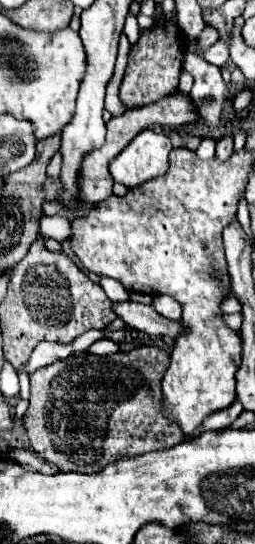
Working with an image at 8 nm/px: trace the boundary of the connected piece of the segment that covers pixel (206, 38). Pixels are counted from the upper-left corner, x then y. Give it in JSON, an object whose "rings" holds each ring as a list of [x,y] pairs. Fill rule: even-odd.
{"rings":[[[208,25],[208,27],[200,33],[200,37],[198,37],[198,47],[200,47],[200,49],[208,49],[208,47],[212,47],[216,41],[218,41],[218,31]]]}

